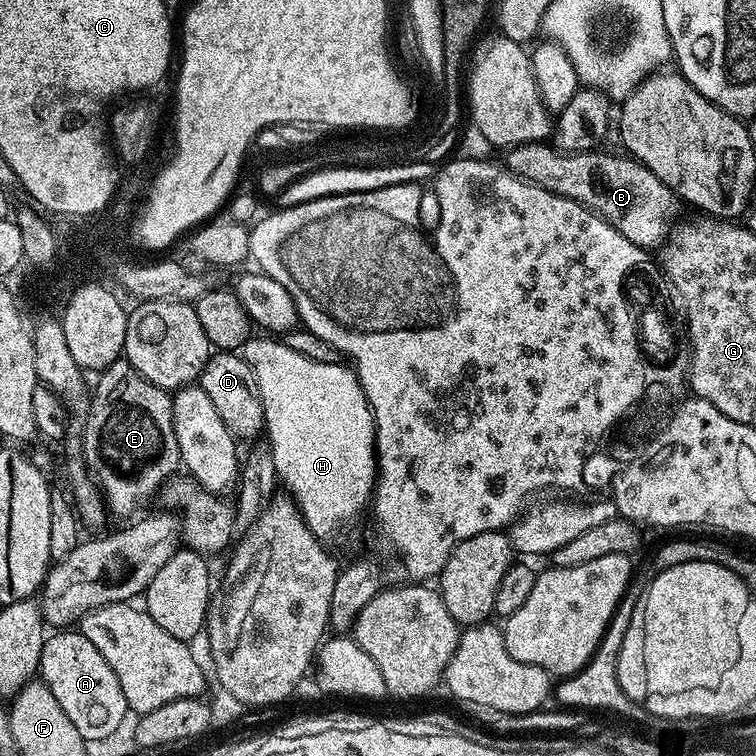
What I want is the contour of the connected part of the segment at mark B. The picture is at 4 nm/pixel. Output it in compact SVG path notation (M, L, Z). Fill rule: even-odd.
M544 142L517 144L507 149L506 167L526 182L542 186L542 190L550 190L562 198L570 198L598 213L614 226L614 230L618 230L618 234L630 238L630 242L638 247L659 249L674 227L675 216L682 209L681 201L657 176L650 174L646 166L631 156L598 151L564 152Z

